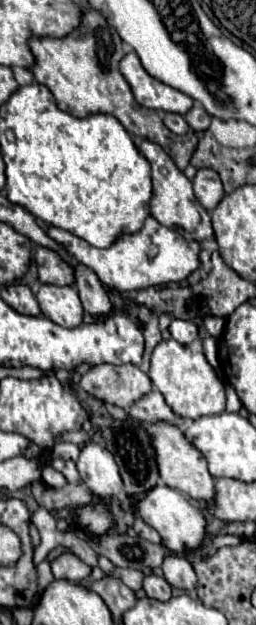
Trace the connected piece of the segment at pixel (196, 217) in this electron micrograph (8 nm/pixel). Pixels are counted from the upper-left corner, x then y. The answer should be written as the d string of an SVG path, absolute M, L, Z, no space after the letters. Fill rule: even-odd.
M142 140L140 142L140 152L148 158L150 166L152 166L152 200L150 200L150 214L164 226L180 230L180 232L188 232L192 236L188 236L190 240L196 242L204 242L204 240L212 240L214 238L214 230L210 224L210 214L200 206L200 202L194 196L192 190L192 182L176 168L176 164L170 160L170 156L154 142L150 140ZM160 168L166 168L168 174L162 176Z

